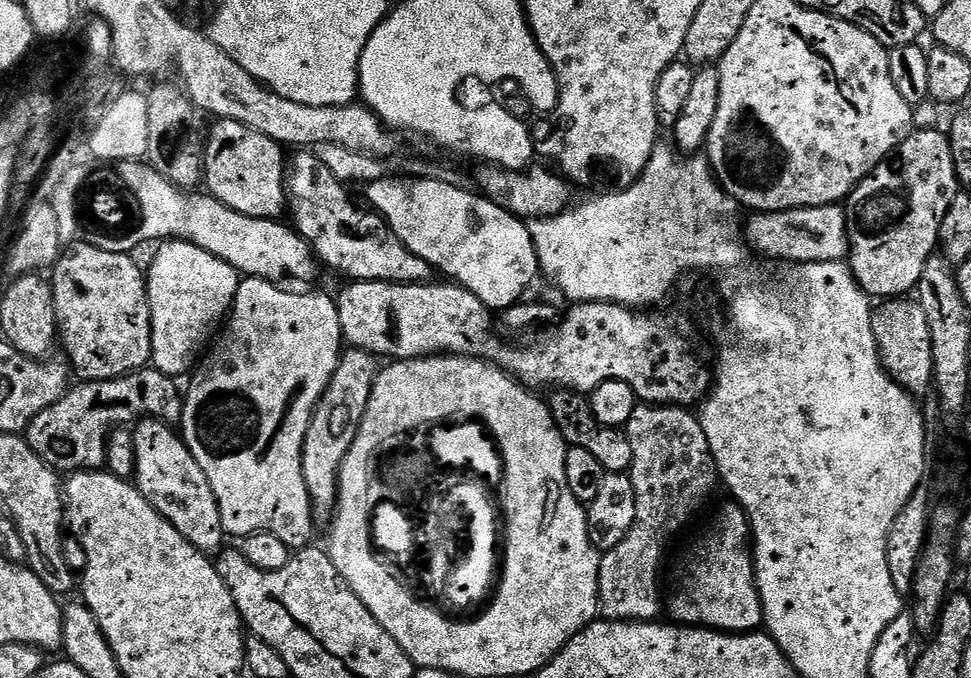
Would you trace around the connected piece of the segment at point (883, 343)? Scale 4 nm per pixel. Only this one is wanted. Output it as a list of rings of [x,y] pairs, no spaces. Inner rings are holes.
[[[910,298],[881,301],[873,309],[871,326],[880,364],[887,370],[888,376],[913,397],[921,398],[927,390],[929,393],[932,386],[933,350],[930,346],[930,328],[920,304]]]

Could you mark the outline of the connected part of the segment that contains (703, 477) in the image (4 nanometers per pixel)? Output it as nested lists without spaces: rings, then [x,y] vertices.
[[[637,403],[634,414],[630,414],[630,422],[626,426],[626,435],[630,442],[632,466],[630,475],[634,482],[634,526],[630,526],[630,534],[614,546],[614,550],[603,553],[600,557],[600,573],[598,574],[598,594],[600,595],[599,615],[605,620],[639,620],[652,622],[662,612],[662,596],[660,600],[660,584],[656,579],[660,576],[660,563],[664,560],[663,548],[683,530],[688,519],[708,500],[708,495],[718,488],[716,463],[710,450],[710,442],[706,442],[706,434],[702,430],[697,413],[686,408],[657,406]]]

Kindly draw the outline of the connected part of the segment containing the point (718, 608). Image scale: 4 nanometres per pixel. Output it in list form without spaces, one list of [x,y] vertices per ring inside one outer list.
[[[732,506],[729,512],[724,512],[716,520],[716,529],[712,532],[712,537],[709,540],[704,540],[696,548],[696,560],[692,560],[688,564],[688,576],[684,576],[680,580],[681,588],[673,594],[672,597],[667,597],[666,612],[669,612],[671,619],[681,626],[699,626],[701,628],[710,628],[717,632],[755,632],[764,623],[764,607],[760,601],[760,591],[756,588],[756,566],[754,563],[754,552],[750,547],[750,525],[747,516],[738,506]]]

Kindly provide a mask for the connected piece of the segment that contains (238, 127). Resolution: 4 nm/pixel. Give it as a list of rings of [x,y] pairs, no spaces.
[[[217,119],[212,129],[207,129],[204,145],[204,178],[207,195],[218,202],[230,206],[238,214],[246,214],[254,218],[274,220],[283,217],[283,212],[290,204],[290,197],[286,187],[286,156],[285,149],[274,138],[266,138],[266,134],[258,134],[250,126],[233,120]]]

